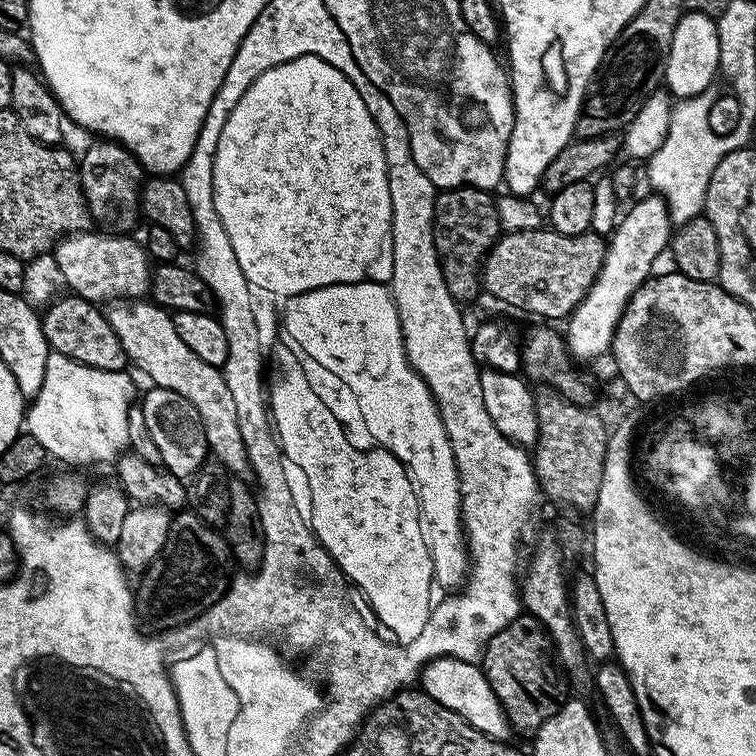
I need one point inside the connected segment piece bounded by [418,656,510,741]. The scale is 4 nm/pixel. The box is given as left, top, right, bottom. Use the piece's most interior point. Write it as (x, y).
(460, 685)

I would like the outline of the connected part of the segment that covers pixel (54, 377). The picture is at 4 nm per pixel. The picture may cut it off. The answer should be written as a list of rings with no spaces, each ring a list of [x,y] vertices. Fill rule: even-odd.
[[[49,351],[42,389],[26,412],[27,433],[40,441],[49,457],[68,462],[72,466],[115,461],[129,447],[129,410],[133,403],[134,384],[128,375],[127,371],[98,370]]]

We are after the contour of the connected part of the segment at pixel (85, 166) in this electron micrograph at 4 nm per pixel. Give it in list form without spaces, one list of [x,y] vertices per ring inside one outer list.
[[[107,138],[93,139],[93,144],[79,157],[80,181],[93,221],[111,235],[131,233],[141,217],[140,190],[144,168],[128,148]]]

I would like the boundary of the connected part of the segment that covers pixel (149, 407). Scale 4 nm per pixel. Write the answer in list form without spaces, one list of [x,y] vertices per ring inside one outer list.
[[[149,387],[142,407],[146,414],[146,427],[150,430],[150,438],[154,438],[154,446],[158,446],[160,464],[172,474],[187,478],[192,476],[209,459],[208,435],[204,429],[202,418],[182,394],[169,388]]]

